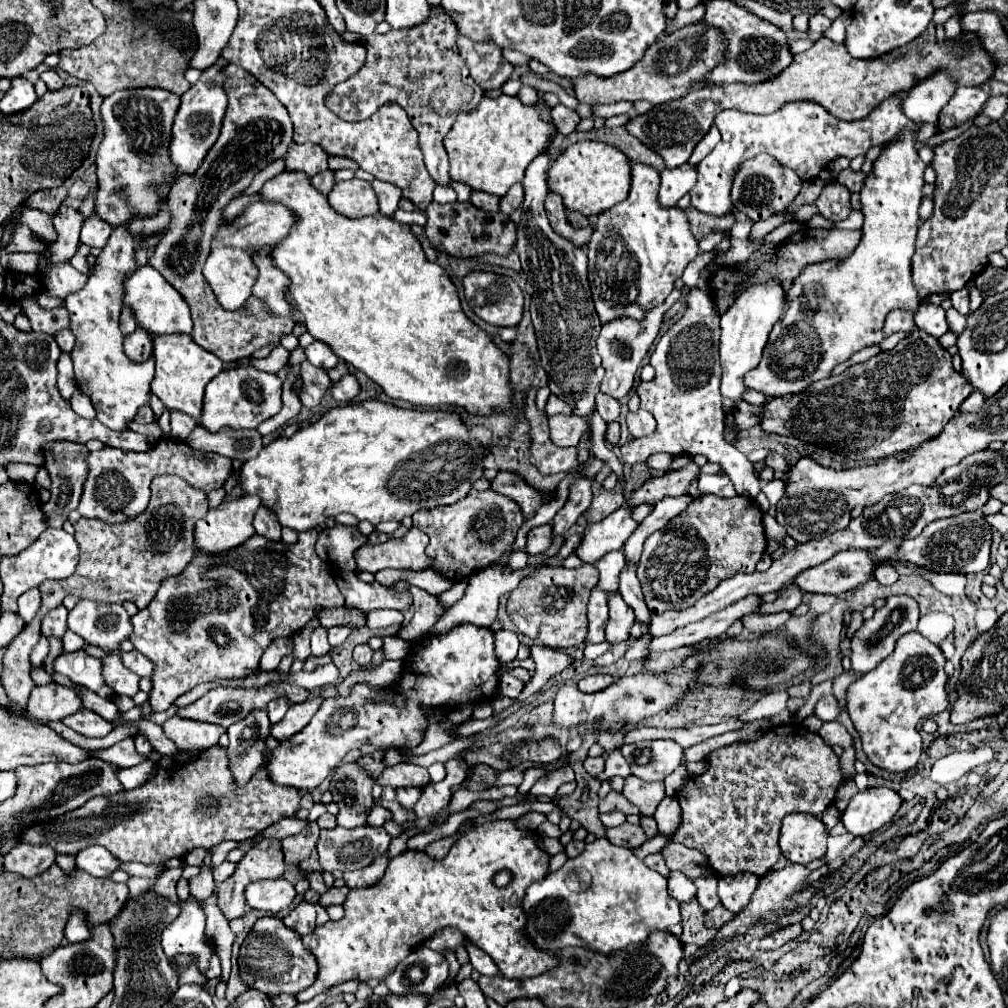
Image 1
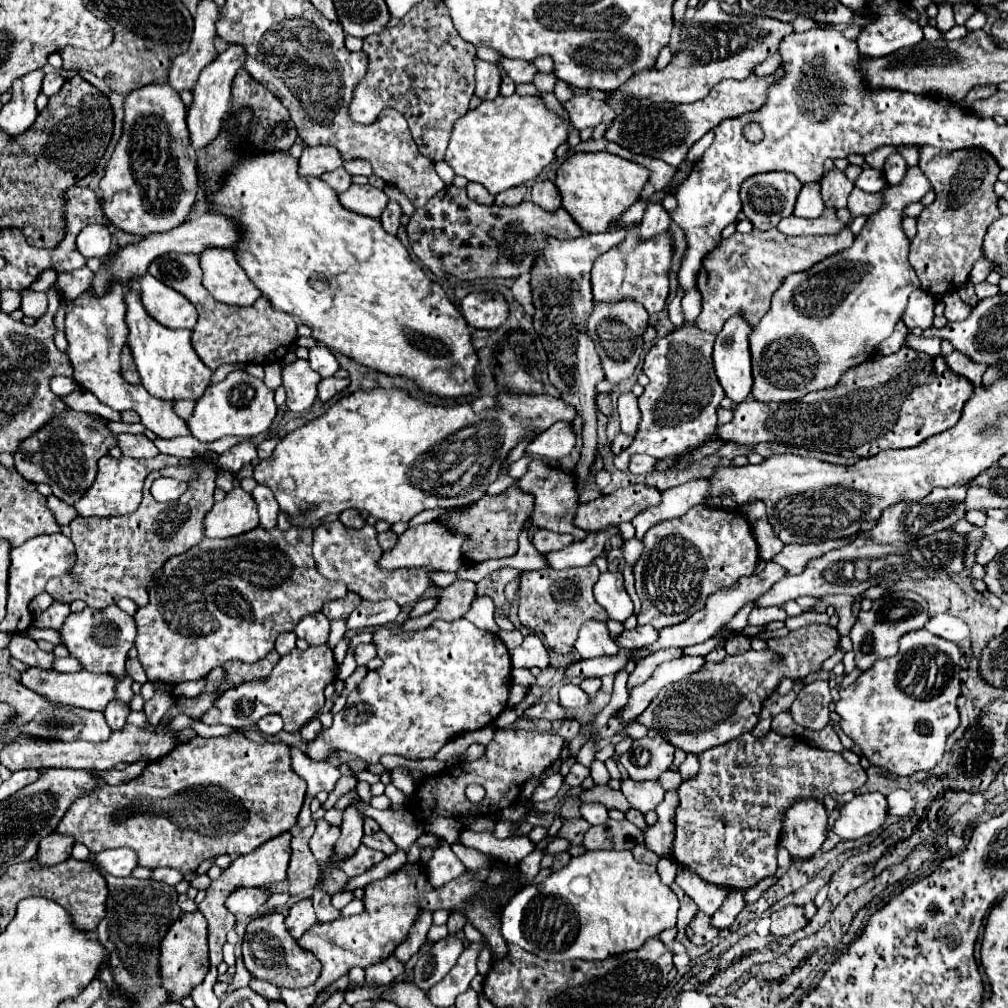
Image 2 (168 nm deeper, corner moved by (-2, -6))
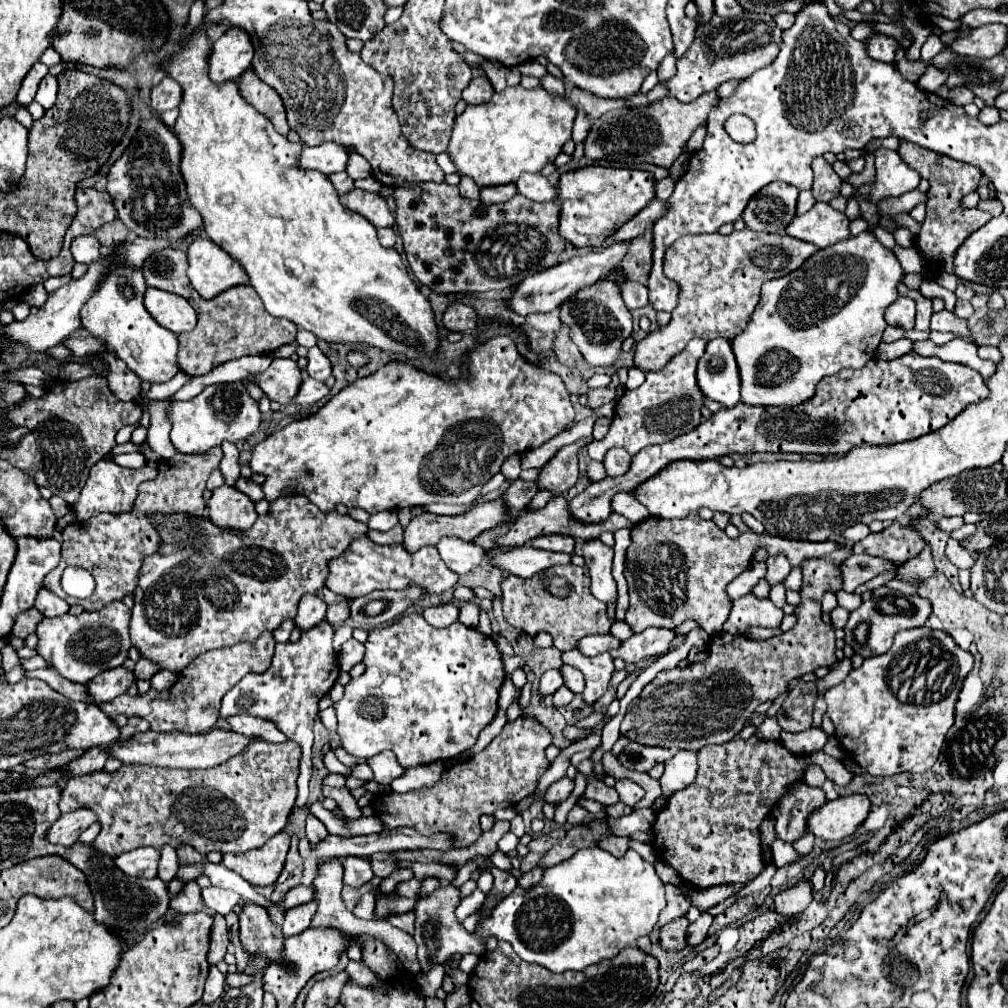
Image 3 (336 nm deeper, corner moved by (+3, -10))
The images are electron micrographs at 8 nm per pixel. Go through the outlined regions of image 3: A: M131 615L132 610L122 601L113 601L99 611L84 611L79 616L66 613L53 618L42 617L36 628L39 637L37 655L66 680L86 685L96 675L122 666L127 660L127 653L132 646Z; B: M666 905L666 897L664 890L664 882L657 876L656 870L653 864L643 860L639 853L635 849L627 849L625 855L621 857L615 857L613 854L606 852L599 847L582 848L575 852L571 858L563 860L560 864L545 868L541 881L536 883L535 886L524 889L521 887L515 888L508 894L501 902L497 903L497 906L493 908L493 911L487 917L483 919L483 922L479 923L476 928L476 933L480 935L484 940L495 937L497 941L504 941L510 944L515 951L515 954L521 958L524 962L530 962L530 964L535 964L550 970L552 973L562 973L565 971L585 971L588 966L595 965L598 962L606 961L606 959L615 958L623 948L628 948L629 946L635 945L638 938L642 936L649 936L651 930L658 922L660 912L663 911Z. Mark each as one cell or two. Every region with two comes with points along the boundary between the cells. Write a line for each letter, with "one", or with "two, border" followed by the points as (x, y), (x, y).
A: one
B: one

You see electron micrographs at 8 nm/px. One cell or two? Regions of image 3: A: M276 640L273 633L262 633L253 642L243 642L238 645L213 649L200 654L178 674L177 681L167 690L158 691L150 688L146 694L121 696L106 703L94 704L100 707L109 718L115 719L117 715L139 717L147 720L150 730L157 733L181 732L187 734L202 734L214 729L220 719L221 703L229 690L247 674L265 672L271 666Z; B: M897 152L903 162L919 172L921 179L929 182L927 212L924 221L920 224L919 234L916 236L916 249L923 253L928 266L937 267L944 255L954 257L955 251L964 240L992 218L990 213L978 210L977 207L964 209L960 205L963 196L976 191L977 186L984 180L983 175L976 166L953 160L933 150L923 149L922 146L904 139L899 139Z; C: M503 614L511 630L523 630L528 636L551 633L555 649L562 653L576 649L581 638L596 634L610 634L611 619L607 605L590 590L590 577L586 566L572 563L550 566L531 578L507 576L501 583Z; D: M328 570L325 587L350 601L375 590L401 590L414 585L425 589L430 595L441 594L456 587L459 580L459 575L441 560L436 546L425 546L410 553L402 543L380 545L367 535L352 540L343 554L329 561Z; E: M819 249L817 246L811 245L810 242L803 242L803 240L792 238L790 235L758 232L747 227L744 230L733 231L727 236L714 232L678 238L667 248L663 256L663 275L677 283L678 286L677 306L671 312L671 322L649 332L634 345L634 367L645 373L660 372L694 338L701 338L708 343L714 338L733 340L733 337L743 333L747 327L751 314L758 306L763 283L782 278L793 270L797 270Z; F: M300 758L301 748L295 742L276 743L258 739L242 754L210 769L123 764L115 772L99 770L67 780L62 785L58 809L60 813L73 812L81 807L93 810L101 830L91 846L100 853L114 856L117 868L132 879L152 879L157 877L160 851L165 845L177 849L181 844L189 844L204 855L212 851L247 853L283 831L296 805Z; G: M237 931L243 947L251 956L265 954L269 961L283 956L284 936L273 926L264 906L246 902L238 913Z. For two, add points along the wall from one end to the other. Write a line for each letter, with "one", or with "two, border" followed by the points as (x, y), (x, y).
A: one
B: one
C: one
D: one
E: one
F: two, border (159, 851), (155, 847), (142, 846), (125, 851), (114, 857)
G: one

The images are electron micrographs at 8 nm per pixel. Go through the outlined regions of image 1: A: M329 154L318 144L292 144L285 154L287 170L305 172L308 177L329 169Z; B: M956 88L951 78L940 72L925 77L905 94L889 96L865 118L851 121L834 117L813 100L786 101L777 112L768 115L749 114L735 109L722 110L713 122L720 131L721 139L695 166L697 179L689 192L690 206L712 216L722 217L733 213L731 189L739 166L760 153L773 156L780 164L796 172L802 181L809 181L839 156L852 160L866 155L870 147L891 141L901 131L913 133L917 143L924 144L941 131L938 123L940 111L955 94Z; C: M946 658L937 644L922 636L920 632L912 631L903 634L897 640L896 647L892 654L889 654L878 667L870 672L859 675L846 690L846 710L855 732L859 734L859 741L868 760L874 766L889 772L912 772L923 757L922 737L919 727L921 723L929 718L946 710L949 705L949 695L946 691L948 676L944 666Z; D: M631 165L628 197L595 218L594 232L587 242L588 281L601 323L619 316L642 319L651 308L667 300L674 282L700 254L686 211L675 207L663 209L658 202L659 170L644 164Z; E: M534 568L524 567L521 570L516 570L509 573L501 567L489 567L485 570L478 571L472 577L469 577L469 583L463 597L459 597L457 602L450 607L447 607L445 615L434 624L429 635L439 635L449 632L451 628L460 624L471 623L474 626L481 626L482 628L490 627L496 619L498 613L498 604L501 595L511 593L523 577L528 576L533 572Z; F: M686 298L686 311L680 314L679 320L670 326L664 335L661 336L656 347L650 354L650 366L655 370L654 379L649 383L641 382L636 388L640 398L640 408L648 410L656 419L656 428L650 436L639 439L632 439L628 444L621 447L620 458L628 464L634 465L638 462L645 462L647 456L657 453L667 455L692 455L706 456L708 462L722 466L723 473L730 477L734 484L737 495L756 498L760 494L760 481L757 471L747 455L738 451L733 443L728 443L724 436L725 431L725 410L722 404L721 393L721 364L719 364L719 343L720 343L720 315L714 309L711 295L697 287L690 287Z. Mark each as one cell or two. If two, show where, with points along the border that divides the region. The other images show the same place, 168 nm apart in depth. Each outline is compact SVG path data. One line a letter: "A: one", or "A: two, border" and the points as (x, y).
A: one
B: two, border (902, 95), (901, 108), (912, 120), (917, 122), (937, 122)
C: one
D: one
E: one
F: one

